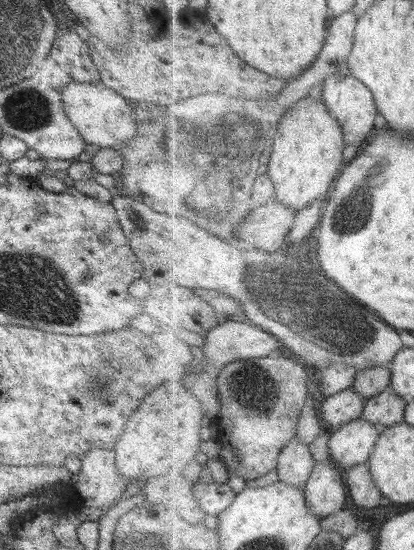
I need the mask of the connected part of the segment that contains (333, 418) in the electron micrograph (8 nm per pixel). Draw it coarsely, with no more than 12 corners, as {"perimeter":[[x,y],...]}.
{"perimeter":[[353,386],[325,399],[335,429],[362,419],[369,399]]}

